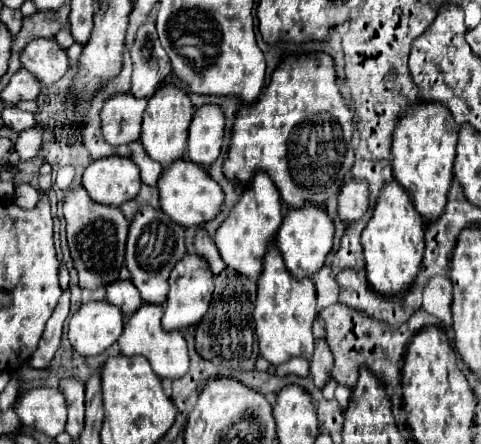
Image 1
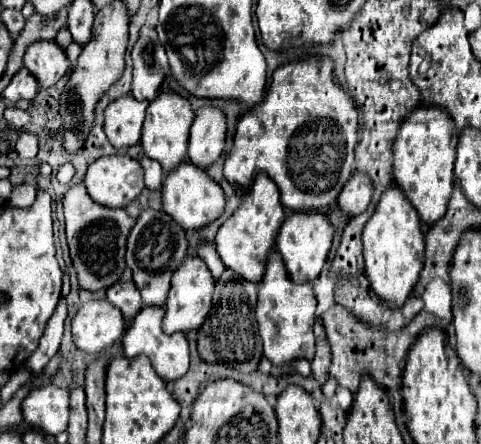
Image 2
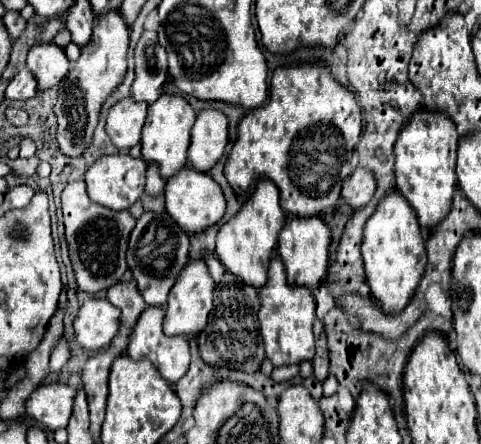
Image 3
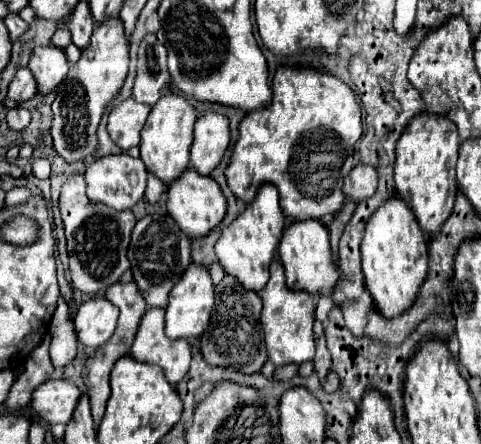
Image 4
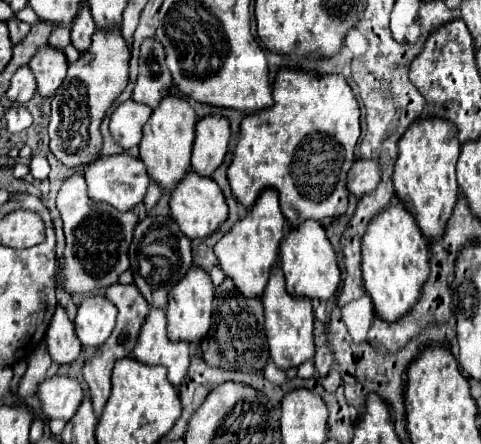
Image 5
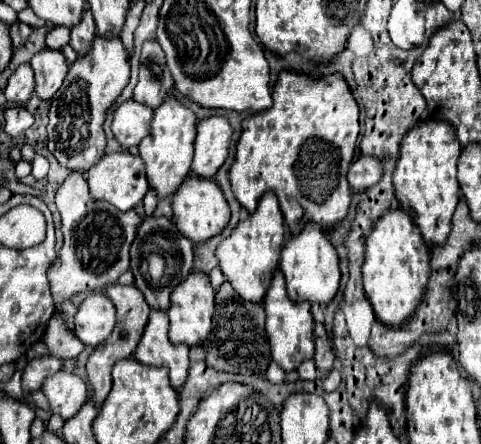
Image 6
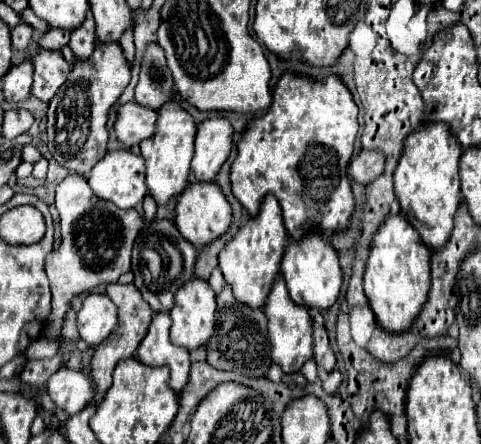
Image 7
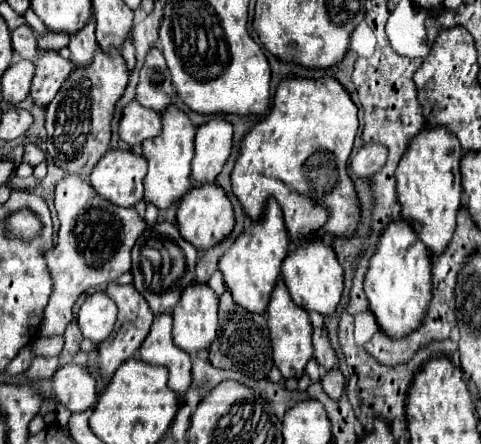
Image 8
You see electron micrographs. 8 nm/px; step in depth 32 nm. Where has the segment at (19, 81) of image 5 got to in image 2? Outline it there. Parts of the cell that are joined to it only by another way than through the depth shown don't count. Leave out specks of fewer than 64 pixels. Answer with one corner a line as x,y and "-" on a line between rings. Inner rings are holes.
22,68
20,72
14,74
14,78
10,80
10,84
4,88
2,98
8,100
8,102
32,100
38,94
38,90
40,90
38,80
26,68

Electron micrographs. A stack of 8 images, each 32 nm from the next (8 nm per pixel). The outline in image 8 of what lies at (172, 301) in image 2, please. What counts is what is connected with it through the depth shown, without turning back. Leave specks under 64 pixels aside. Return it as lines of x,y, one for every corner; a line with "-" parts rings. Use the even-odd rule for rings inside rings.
190,284
172,310
172,340
186,352
206,350
218,330
218,296
206,284

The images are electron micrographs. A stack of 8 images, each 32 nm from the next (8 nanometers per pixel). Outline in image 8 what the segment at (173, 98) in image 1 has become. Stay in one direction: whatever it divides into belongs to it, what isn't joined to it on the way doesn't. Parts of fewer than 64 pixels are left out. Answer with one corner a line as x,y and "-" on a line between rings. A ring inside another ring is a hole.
170,104
162,112
162,132
152,140
142,142
142,156
148,162
148,174
144,178
144,200
152,202
156,208
168,208
172,202
178,202
190,188
190,160
194,156
194,134
196,126
186,112

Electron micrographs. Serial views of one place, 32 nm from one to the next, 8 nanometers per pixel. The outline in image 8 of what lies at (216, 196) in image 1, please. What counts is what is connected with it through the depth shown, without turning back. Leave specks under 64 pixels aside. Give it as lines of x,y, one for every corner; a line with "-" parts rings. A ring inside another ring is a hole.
198,184
198,186
190,188
180,198
178,212
176,212
176,226
178,226
180,234
184,236
184,240
194,244
198,250
212,248
214,244
218,244
224,236
228,236
232,232
232,226
234,226
232,204
230,204
230,200
226,198
226,194
220,186
216,186
216,184

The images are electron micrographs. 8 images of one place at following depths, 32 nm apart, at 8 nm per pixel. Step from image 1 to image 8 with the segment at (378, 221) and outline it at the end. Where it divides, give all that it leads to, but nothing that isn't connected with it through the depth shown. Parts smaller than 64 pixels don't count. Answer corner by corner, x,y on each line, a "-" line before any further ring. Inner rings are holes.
392,218
382,230
376,250
368,262
364,278
364,292
370,302
370,310
376,316
378,326
388,336
410,334
422,320
426,306
432,298
430,280
430,254
424,244
416,244
418,236
414,228
402,218

